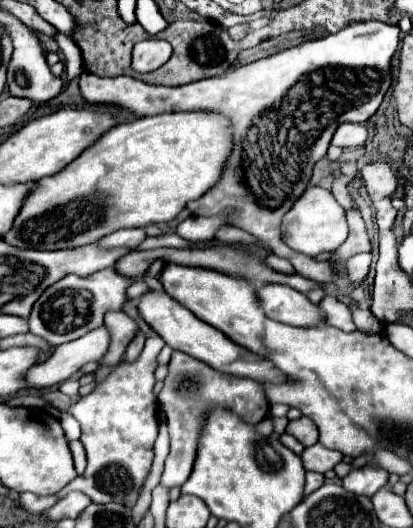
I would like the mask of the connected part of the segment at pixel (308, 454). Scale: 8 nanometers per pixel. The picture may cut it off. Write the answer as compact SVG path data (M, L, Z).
M316 443L316 445L312 445L312 447L306 447L300 457L302 457L304 469L306 469L306 471L314 471L314 473L326 473L326 471L334 469L336 463L342 461L340 451L326 449L326 447L322 447L320 443Z

